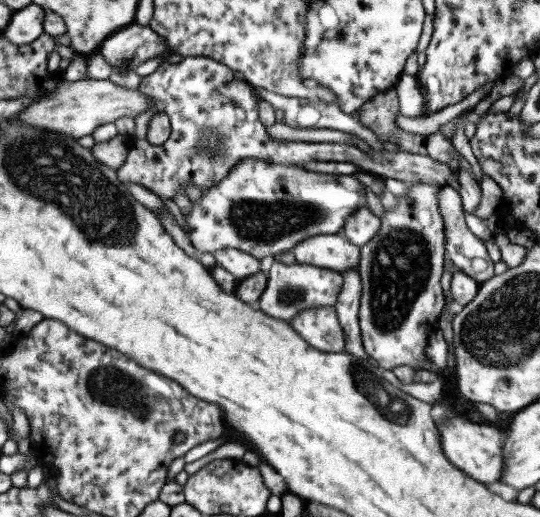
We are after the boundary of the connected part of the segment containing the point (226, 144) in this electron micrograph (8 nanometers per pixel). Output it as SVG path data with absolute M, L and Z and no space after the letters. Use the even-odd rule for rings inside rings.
M190 57L188 59L182 59L179 63L171 64L166 60L161 60L159 66L151 72L151 74L147 74L147 76L142 76L137 89L141 91L141 93L145 93L147 97L151 97L153 99L153 106L149 106L149 110L145 110L145 112L141 112L137 117L134 117L135 127L132 132L132 135L128 138L125 138L125 147L127 147L127 156L125 156L125 160L123 164L116 169L117 179L123 183L123 185L127 186L129 183L135 183L149 191L153 194L160 197L167 197L173 200L173 195L176 193L185 194L185 187L188 183L191 183L195 186L198 186L200 190L207 189L211 187L211 185L215 185L217 181L221 180L221 177L225 177L227 175L227 171L233 168L233 165L237 164L237 161L241 161L241 159L245 159L247 157L251 157L253 159L261 159L263 161L267 161L267 163L277 163L277 164L285 164L285 165L295 165L297 167L303 168L303 162L307 161L323 161L323 162L349 162L349 164L355 164L358 167L359 171L367 172L372 174L373 176L380 178L395 178L395 180L401 180L406 184L420 184L420 183L437 183L441 186L449 185L450 180L457 181L457 175L459 175L458 170L453 173L449 166L445 163L440 163L439 161L434 161L428 155L419 155L419 154L409 154L406 152L395 151L393 148L390 151L375 151L371 149L368 152L363 152L357 147L353 145L345 145L341 143L307 143L307 142L273 142L269 136L267 136L267 132L265 132L265 127L261 125L261 122L258 120L258 96L254 92L254 88L251 85L248 85L243 80L236 80L233 77L233 70L229 69L228 66L217 62L216 60L205 58L205 57ZM159 112L163 112L163 114L167 115L169 119L170 125L170 133L168 139L166 139L161 145L153 145L147 142L145 139L145 130L147 130L147 126L151 118L154 114L159 114Z

